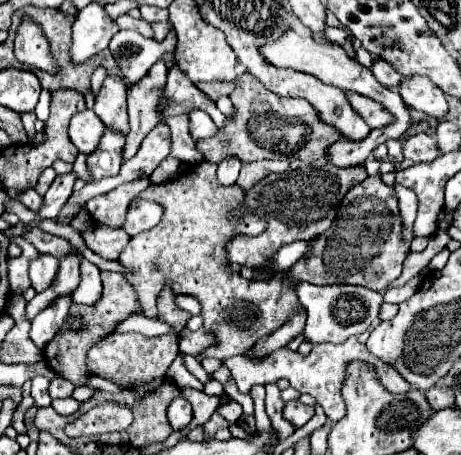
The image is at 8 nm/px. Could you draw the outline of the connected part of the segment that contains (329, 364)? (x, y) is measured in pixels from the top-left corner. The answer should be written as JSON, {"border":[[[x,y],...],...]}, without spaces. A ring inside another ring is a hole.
{"border":[[[356,336],[348,338],[342,344],[316,344],[308,356],[302,356],[290,348],[280,348],[280,350],[272,352],[270,358],[260,358],[260,360],[252,360],[248,356],[232,356],[232,358],[224,360],[224,366],[232,372],[236,386],[242,394],[248,394],[254,384],[268,384],[268,382],[278,382],[280,378],[286,378],[294,390],[314,396],[316,402],[324,408],[326,416],[332,422],[338,422],[342,418],[342,406],[344,406],[342,394],[338,394],[338,390],[342,388],[342,374],[348,370],[348,364],[352,360],[364,360],[370,366],[374,366],[378,370],[380,382],[384,384],[384,388],[390,394],[400,394],[400,392],[410,390],[410,384],[404,378],[400,378],[400,374],[394,368],[386,366],[380,358],[372,356],[366,350],[366,346],[358,342]]]}

